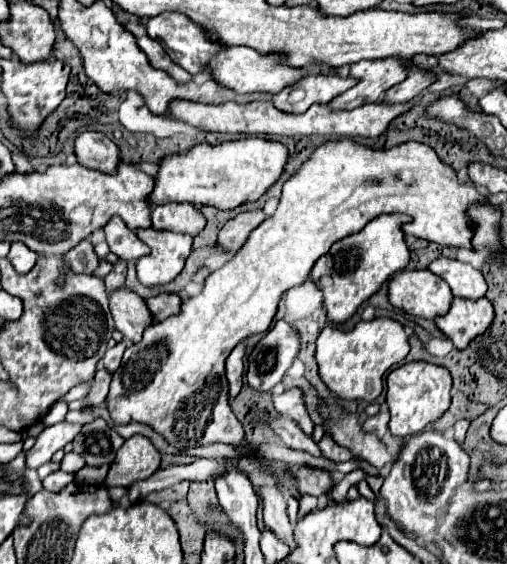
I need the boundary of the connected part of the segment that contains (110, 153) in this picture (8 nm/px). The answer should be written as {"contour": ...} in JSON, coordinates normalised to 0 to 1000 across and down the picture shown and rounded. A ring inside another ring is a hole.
{"contour":[[[162,234],[146,248],[146,273],[154,291],[205,309],[225,309],[237,291],[233,259],[201,234]]]}

